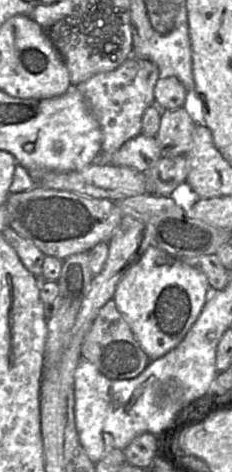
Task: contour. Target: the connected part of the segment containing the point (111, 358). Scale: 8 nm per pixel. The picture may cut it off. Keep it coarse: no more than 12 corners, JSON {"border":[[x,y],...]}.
{"border":[[109,300],[81,345],[105,377],[137,377],[150,358]]}

